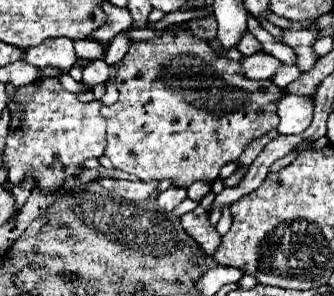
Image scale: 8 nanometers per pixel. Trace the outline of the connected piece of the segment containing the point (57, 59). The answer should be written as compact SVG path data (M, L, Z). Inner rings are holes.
M63 37L45 39L43 43L39 43L39 47L29 47L23 55L23 61L33 63L39 69L55 67L61 73L67 73L75 63L75 59L77 55L73 49L73 39L63 39Z

